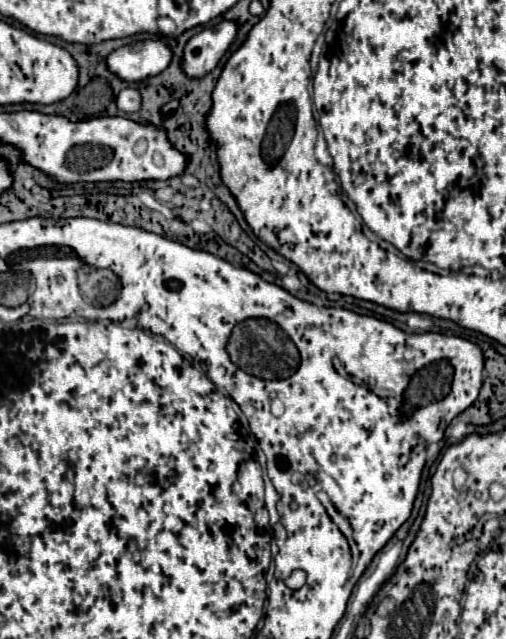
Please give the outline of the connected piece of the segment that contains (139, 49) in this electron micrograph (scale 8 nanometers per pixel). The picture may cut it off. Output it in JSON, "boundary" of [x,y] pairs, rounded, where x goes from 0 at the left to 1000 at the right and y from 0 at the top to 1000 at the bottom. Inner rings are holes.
{"boundary":[[[289,61],[221,80],[213,86],[213,108],[241,127],[265,130],[320,114],[336,95],[340,83],[316,61]]]}

